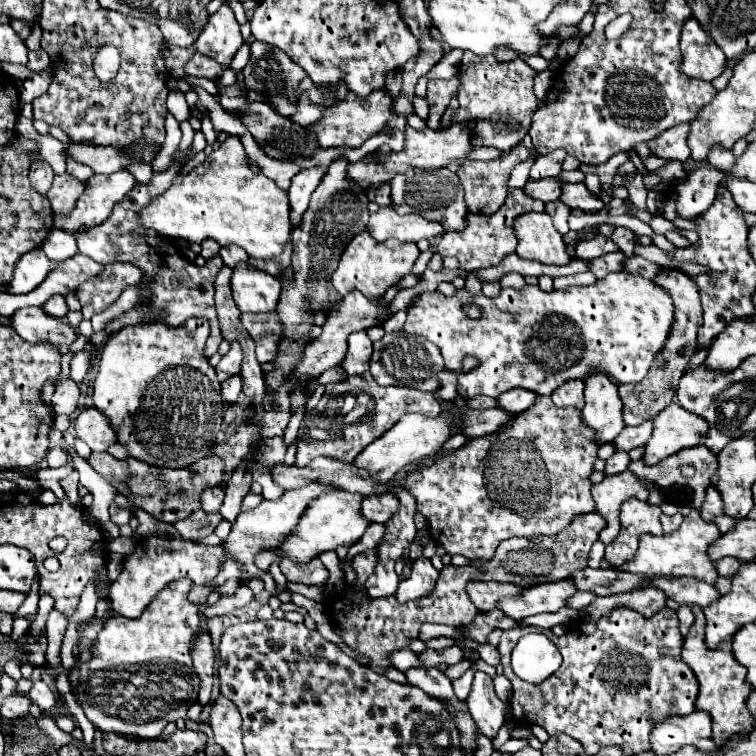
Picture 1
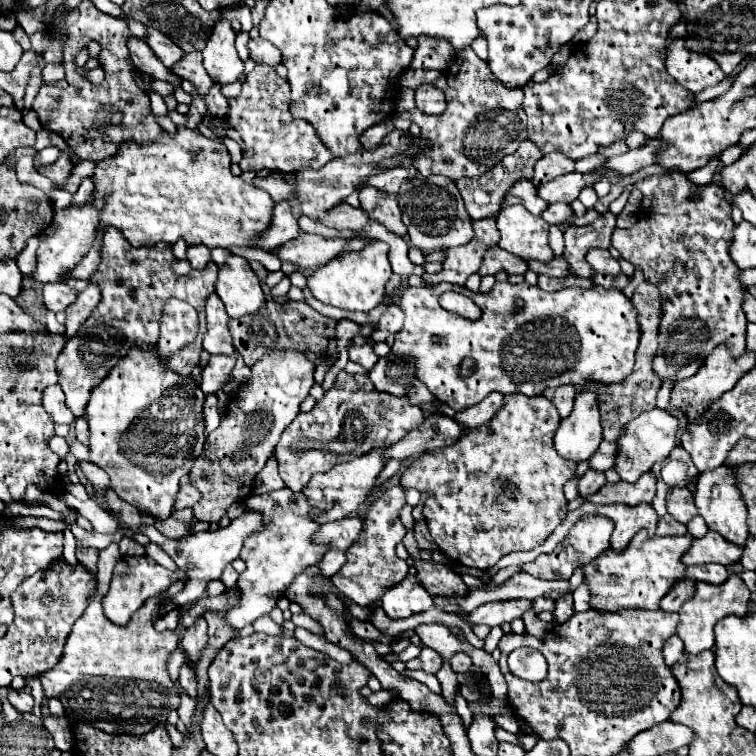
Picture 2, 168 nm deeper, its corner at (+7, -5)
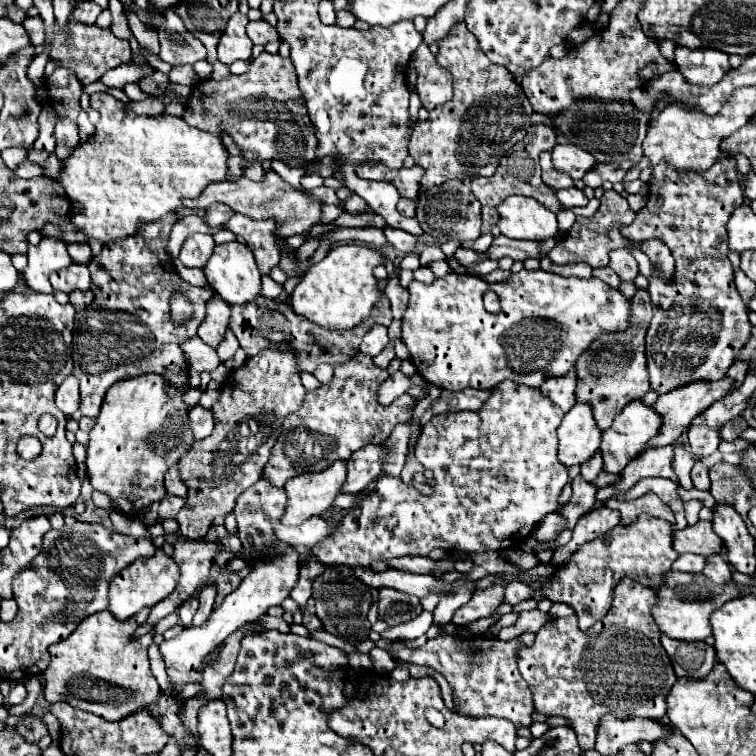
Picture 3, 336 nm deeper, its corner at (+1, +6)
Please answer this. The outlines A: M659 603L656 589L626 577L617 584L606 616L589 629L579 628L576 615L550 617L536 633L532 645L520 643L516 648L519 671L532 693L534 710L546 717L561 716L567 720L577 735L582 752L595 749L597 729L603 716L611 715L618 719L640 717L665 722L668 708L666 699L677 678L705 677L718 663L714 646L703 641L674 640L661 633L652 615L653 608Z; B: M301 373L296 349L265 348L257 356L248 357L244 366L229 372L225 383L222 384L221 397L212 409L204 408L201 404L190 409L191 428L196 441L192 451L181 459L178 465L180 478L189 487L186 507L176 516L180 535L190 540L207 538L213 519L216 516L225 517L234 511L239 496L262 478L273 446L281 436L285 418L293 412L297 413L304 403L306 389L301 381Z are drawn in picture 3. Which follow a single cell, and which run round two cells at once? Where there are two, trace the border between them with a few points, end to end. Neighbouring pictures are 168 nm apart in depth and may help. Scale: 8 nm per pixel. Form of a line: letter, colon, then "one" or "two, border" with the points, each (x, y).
A: two, border (661, 633), (659, 641), (671, 662), (673, 671), (678, 676)
B: two, border (212, 408), (214, 418), (212, 431), (196, 441)

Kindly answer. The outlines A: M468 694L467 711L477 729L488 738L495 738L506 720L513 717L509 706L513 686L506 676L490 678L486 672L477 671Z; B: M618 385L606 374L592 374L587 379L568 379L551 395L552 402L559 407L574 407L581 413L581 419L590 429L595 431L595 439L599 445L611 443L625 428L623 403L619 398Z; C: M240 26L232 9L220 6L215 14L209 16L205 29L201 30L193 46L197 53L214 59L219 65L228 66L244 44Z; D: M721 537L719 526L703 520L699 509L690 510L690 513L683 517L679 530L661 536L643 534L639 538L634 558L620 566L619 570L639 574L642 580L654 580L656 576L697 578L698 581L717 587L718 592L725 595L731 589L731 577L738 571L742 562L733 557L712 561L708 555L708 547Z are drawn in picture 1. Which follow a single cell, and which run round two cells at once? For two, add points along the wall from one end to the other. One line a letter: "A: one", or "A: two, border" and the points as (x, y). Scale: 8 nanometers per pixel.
A: two, border (493, 679), (492, 684), (495, 695), (508, 703)
B: two, border (583, 379), (584, 404), (580, 412)
C: one
D: two, border (715, 561), (717, 578), (712, 584)

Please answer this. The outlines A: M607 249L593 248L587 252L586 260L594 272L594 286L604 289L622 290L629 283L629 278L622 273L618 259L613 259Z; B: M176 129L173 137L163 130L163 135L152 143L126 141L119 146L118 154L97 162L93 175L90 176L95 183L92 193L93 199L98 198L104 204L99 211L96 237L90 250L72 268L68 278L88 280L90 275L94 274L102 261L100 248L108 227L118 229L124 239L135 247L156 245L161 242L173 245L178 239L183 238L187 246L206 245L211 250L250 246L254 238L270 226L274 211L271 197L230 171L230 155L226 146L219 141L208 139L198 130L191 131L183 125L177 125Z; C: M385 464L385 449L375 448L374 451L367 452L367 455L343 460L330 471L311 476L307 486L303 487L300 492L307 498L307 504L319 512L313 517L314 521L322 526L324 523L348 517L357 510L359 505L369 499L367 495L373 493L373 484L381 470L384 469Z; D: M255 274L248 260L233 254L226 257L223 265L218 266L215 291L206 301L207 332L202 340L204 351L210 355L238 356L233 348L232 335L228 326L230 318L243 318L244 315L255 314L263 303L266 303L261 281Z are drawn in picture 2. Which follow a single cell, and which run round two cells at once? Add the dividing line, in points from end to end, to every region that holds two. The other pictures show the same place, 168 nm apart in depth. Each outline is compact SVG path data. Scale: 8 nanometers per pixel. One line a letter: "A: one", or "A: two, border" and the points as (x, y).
A: two, border (594, 273), (614, 275), (621, 273)
B: one
C: one
D: two, border (214, 292), (223, 305), (229, 318)

